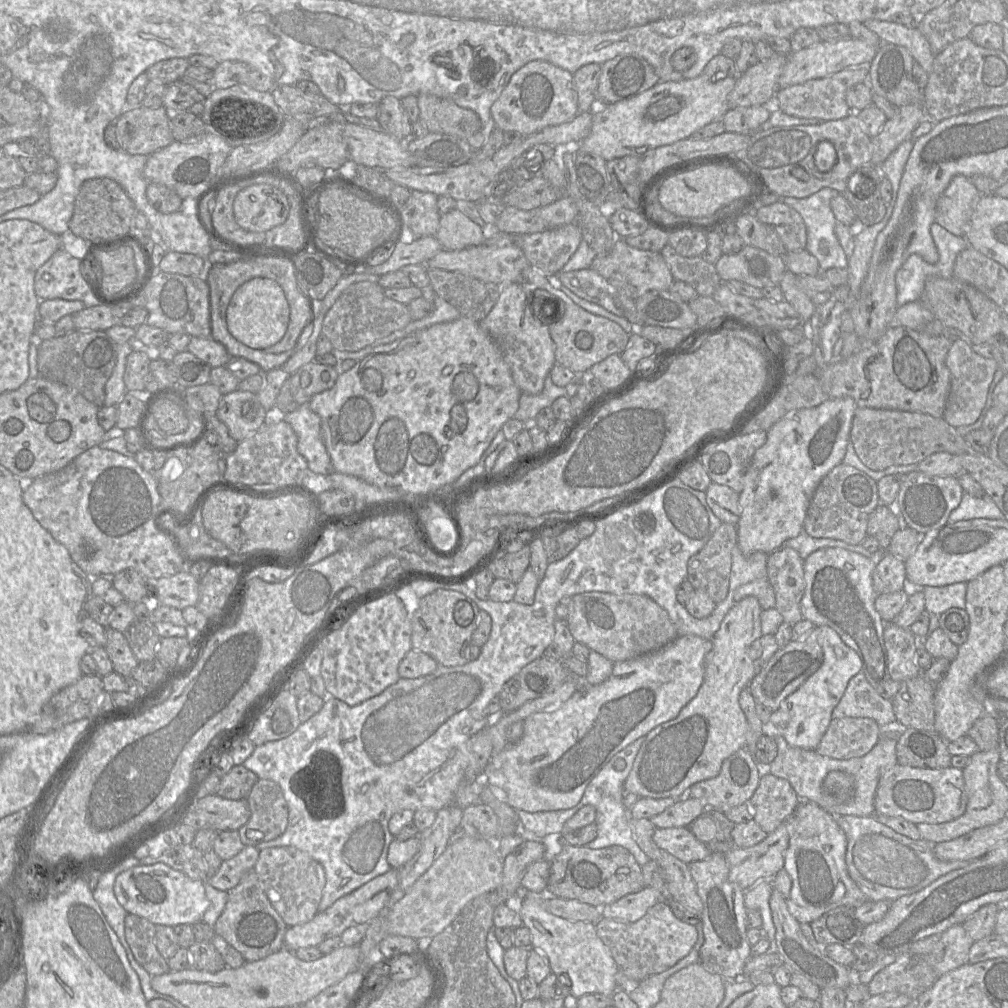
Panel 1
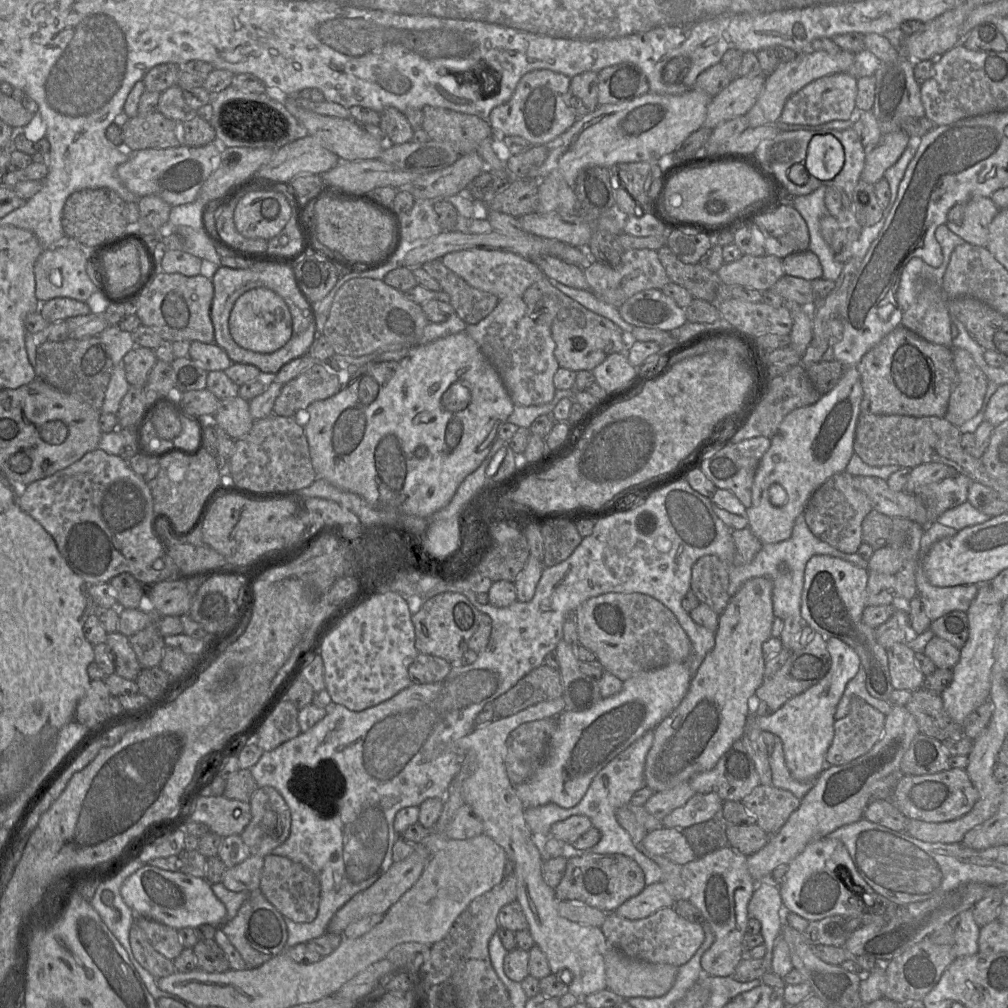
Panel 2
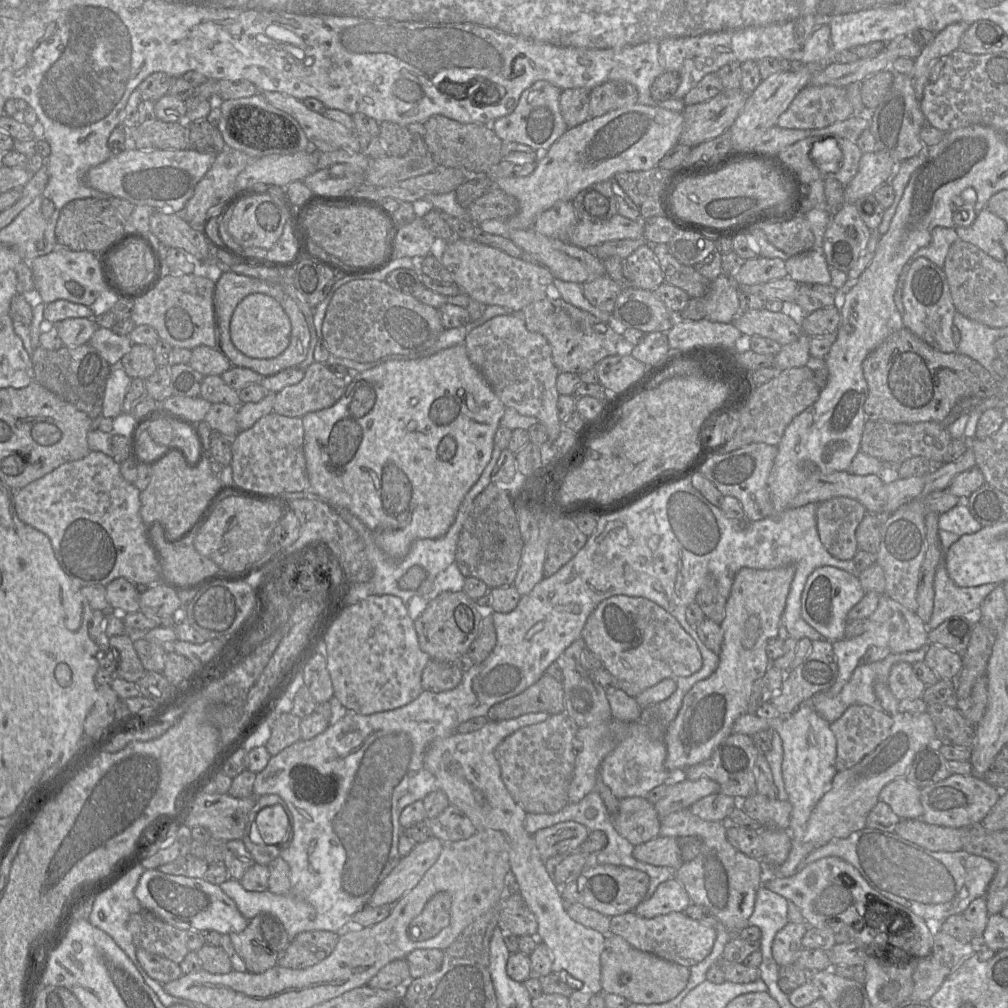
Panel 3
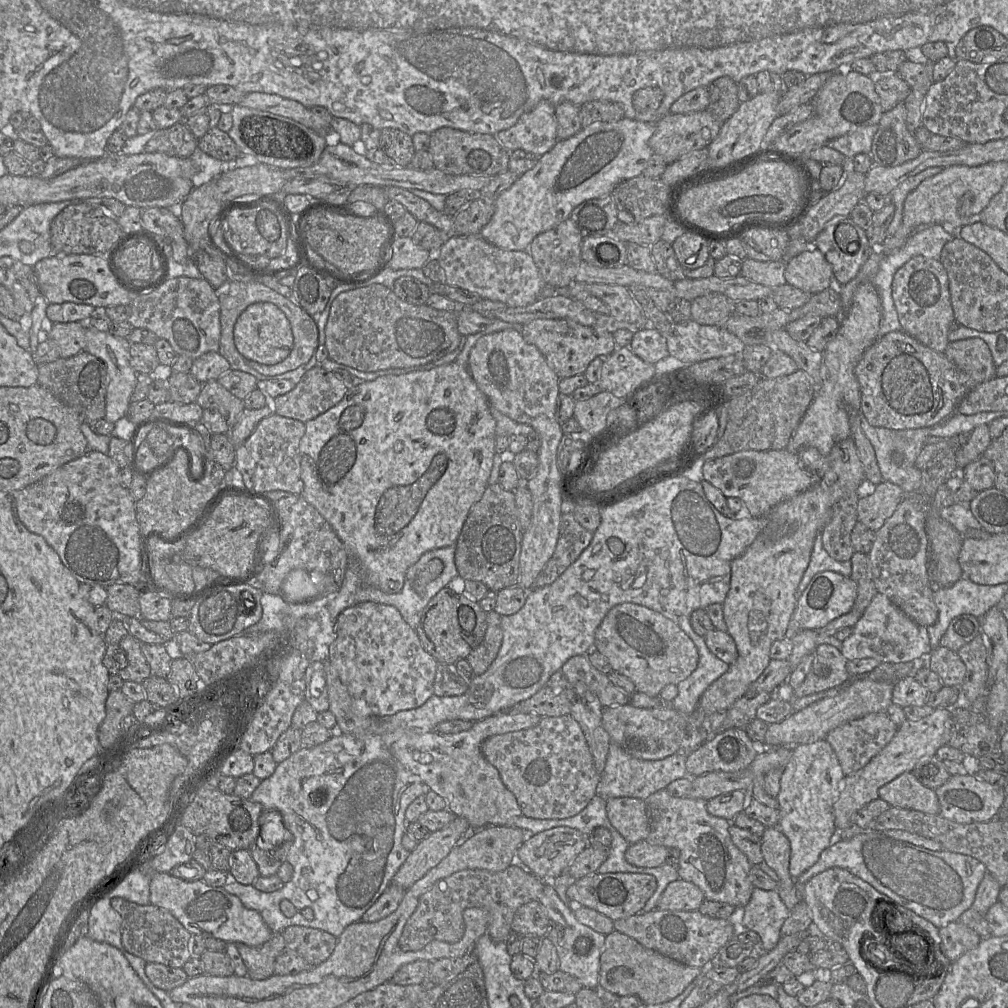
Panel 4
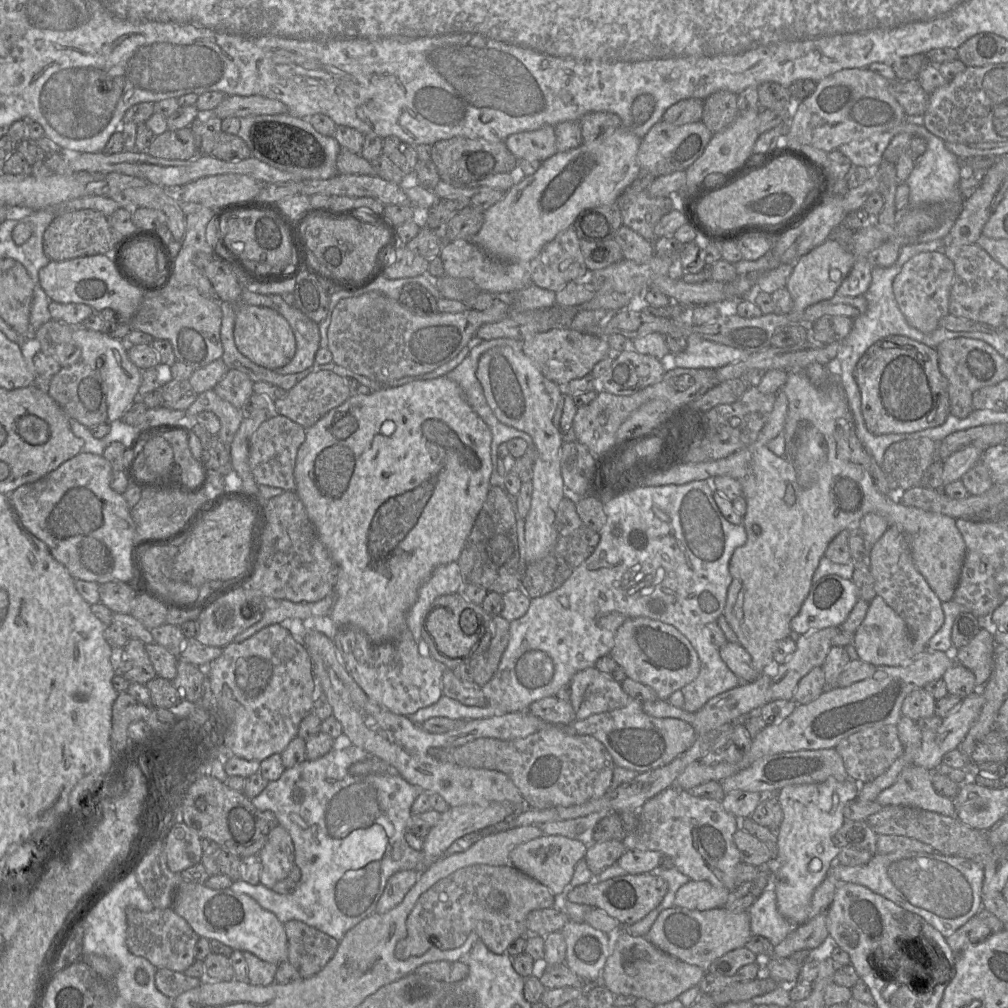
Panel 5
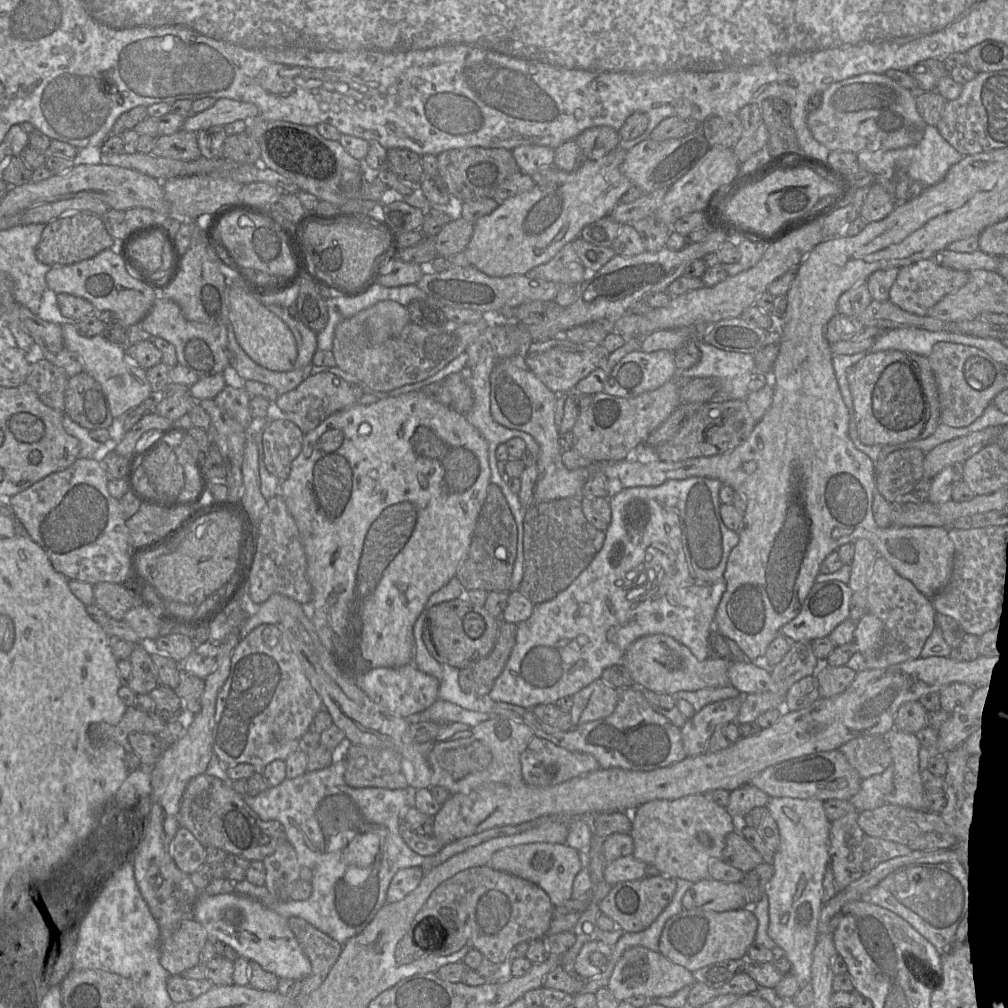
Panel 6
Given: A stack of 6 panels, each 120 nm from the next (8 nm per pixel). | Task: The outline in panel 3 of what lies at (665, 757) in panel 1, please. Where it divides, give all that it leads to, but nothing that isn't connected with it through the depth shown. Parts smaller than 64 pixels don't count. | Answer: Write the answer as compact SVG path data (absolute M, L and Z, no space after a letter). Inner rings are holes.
M787 565L774 569L741 568L734 576L729 597L726 599L725 616L721 622L723 641L719 653L719 665L707 679L698 681L684 696L677 716L666 726L664 743L667 749L665 767L672 774L681 774L693 765L707 760L713 751L732 734L734 722L747 713L753 686L770 666L766 654L767 645L778 639L779 625L787 596L795 574L795 567Z

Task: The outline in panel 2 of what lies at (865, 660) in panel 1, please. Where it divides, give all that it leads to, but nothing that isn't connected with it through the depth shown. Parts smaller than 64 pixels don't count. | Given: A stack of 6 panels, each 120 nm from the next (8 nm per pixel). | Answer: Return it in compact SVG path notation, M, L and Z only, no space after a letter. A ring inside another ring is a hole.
M814 555L805 567L800 614L802 621L825 639L837 638L850 646L859 656L866 672L866 688L875 698L890 701L894 687L888 666L886 649L875 638L875 629L862 620L866 607L868 569L863 569L843 559Z

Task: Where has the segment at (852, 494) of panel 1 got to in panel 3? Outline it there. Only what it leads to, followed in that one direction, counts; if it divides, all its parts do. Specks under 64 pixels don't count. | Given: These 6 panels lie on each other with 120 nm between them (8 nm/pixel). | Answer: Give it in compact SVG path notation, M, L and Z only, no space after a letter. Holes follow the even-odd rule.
M839 496L817 504L816 522L821 543L839 560L851 560L858 550L856 529L867 510L857 500Z

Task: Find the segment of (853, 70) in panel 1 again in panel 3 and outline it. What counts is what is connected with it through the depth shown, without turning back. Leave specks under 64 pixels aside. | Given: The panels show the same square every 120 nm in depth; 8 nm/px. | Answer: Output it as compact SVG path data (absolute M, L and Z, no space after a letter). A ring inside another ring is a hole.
M807 85L796 95L787 110L779 116L776 125L787 129L818 129L844 121L852 115L854 109L847 98L844 86Z

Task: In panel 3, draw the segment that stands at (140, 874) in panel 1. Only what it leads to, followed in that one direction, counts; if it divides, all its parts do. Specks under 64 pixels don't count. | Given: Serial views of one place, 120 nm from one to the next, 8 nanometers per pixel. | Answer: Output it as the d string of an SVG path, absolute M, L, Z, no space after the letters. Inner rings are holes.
M146 869L141 875L134 894L143 909L181 930L214 930L221 934L243 931L249 920L238 910L232 898L223 892L220 885L204 878L166 874L158 869Z

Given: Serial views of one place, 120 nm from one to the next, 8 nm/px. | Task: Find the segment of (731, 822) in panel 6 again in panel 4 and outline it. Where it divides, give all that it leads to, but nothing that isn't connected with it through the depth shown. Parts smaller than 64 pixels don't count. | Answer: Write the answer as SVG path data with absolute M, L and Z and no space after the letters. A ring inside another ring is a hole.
M666 789L653 793L644 801L650 820L650 832L645 841L680 850L681 855L676 866L680 879L699 887L706 900L744 908L754 889L750 880L753 865L733 844L729 834L731 821L709 814L706 800L673 797Z

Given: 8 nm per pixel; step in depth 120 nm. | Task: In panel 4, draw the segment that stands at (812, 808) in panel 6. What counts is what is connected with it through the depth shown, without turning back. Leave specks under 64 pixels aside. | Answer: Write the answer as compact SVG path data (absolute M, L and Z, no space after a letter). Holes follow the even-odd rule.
M826 739L793 747L792 756L780 779L780 822L778 828L790 842L790 875L796 879L812 867L823 850L838 837L833 805L837 801L845 774L832 746Z

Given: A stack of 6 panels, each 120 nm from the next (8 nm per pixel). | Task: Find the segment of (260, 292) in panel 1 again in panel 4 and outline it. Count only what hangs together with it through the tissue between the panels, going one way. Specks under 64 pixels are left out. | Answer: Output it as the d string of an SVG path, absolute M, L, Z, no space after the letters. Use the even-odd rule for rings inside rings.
M257 302L248 306L234 325L233 338L237 350L245 358L266 365L275 365L286 359L294 343L291 325L285 313L269 302Z

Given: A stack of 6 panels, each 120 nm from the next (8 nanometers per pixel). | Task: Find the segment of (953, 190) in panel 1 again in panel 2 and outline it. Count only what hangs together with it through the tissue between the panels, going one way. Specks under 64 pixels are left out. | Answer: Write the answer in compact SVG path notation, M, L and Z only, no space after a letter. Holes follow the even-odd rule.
M974 196L965 205L964 217L960 224L947 221L945 224L965 242L987 247L989 225L999 212L991 197Z

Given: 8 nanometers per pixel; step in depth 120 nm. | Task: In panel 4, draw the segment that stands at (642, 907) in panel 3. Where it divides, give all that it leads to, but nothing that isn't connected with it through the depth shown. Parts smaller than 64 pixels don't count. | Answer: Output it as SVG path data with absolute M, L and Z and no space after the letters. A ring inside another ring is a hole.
M678 879L667 885L658 900L656 909L696 911L705 900L704 893L699 887Z

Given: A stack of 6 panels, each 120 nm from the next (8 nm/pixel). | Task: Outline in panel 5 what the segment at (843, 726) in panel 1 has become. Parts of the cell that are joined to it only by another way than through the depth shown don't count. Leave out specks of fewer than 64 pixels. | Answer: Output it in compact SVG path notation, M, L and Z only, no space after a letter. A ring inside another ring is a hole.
M883 725L855 732L842 739L835 747L843 759L850 779L864 784L882 775L904 754L904 746L898 736L896 725Z

